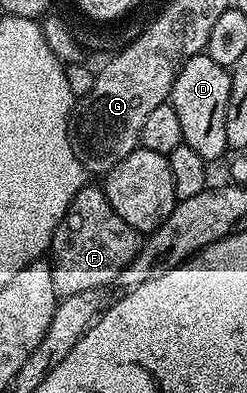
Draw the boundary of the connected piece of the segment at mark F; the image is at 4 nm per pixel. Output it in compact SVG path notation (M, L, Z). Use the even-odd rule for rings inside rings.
M102 187L82 188L73 198L51 239L49 263L56 292L64 297L110 285L119 271L133 262L140 243L141 233L133 230L133 226L129 226L129 222L125 222L113 206L109 206L109 198Z

